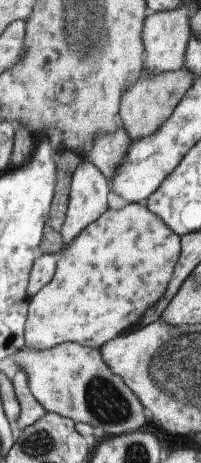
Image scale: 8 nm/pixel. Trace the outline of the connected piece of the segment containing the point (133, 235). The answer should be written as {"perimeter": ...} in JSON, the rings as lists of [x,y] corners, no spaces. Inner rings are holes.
{"perimeter":[[[139,203],[119,210],[106,210],[94,223],[58,255],[54,277],[29,299],[25,323],[25,345],[33,350],[49,350],[66,342],[100,348],[132,327],[138,327],[143,313],[166,291],[181,252],[181,236]]]}

